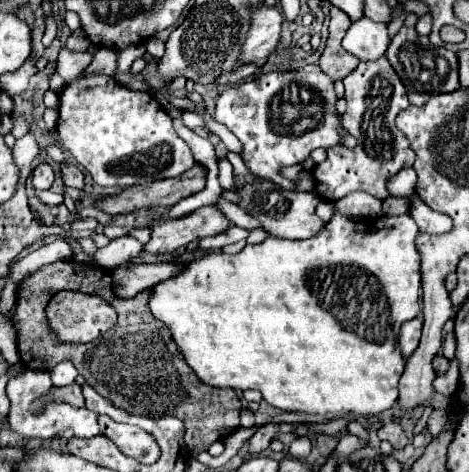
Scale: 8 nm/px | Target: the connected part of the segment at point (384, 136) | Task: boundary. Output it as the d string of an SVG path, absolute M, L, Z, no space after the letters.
M385 56L373 62L359 62L355 72L345 76L343 84L347 98L343 124L357 138L357 146L333 146L327 150L327 160L317 164L313 170L317 196L321 200L335 202L355 190L363 190L375 198L385 200L389 196L385 190L387 178L397 174L401 168L409 168L415 162L415 152L411 150L407 138L395 128L397 112L409 106L405 86L401 84L401 78L397 76L397 72L393 72Z

